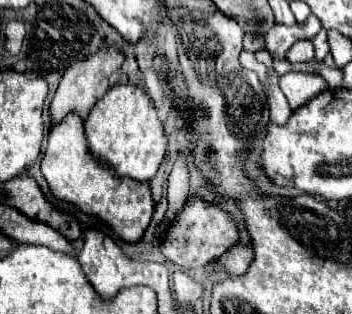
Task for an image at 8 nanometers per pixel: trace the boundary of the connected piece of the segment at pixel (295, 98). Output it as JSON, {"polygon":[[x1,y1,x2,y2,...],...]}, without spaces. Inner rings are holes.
{"polygon":[[290,72,280,76,280,88,284,96,288,98,288,104,292,110,302,106,302,102,308,102,316,94,328,87,324,78,304,72]]}

